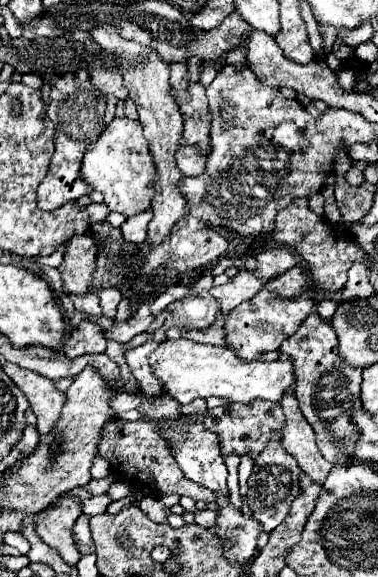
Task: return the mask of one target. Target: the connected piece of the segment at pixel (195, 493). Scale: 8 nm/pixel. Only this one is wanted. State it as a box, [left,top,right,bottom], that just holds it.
[99,418,213,502]

